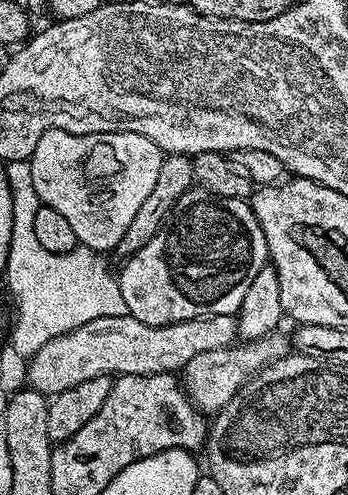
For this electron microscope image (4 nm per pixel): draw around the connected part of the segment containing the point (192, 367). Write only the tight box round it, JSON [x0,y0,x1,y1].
[182,330,289,416]

